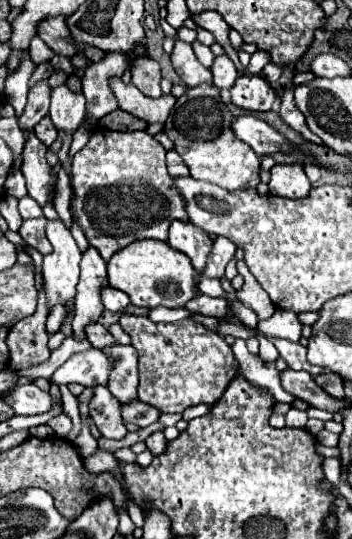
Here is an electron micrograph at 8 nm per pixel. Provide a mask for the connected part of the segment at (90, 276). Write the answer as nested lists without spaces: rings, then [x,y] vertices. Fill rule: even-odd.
[[[88,246],[82,252],[82,262],[80,262],[80,280],[78,280],[78,294],[74,298],[76,306],[76,316],[72,322],[74,328],[74,338],[82,340],[86,338],[84,326],[90,320],[98,320],[100,314],[104,312],[102,300],[100,300],[100,288],[108,284],[106,278],[106,262],[102,256],[98,256],[98,250],[94,246]]]

